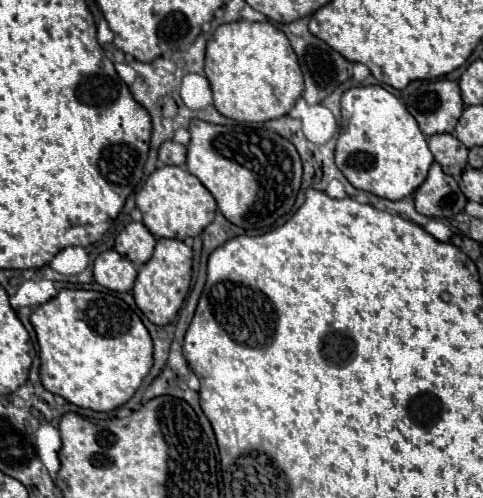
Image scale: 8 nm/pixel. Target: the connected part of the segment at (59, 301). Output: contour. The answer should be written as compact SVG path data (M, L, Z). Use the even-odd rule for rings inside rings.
M62 289L30 315L30 323L40 345L42 385L78 407L112 411L124 405L152 369L148 329L138 313L110 291Z

